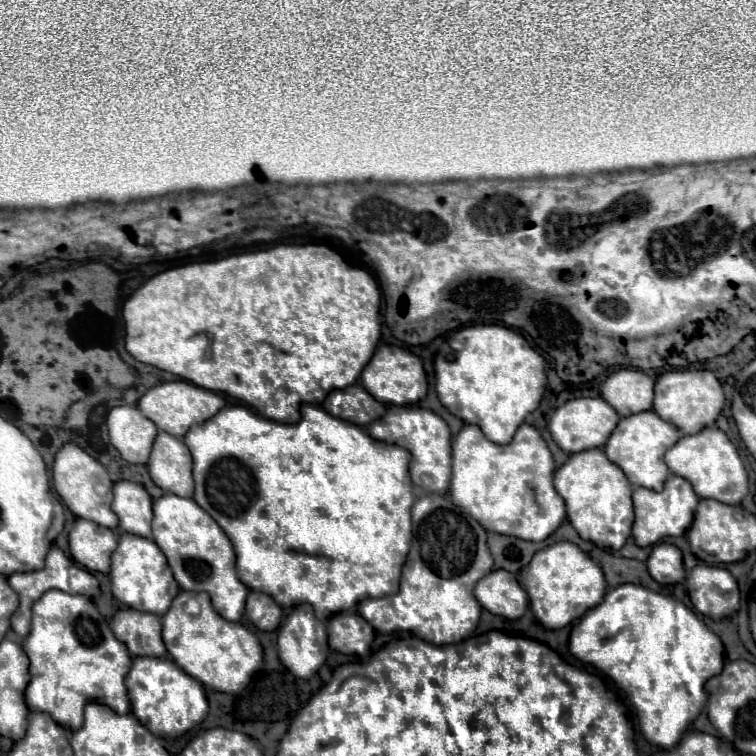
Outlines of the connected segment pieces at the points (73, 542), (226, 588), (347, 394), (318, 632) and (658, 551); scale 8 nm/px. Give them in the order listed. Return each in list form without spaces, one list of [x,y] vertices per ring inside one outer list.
[[[78,518],[68,534],[72,558],[94,572],[110,572],[110,556],[116,550],[116,542],[114,530],[84,518]]]
[[[164,494],[158,500],[154,500],[152,532],[154,542],[166,554],[180,588],[188,592],[208,592],[214,610],[222,618],[238,622],[244,614],[248,586],[244,586],[236,578],[234,548],[228,536],[222,532],[222,528],[212,520],[212,516],[206,510],[202,510],[192,498]]]
[[[352,384],[344,390],[332,390],[332,394],[322,402],[322,408],[332,416],[358,426],[366,426],[386,412],[386,406],[372,398],[360,384]]]
[[[304,604],[304,606],[296,606],[282,622],[280,630],[278,630],[278,656],[282,660],[282,664],[296,676],[296,678],[312,678],[320,666],[324,664],[326,656],[328,656],[328,638],[326,638],[326,630],[324,625],[316,620],[312,606]]]
[[[656,544],[646,560],[646,566],[650,576],[660,584],[678,584],[684,580],[682,552],[674,544]]]

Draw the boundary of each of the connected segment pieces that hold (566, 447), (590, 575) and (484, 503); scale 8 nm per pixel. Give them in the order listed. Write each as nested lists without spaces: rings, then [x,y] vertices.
[[[574,398],[568,400],[564,406],[560,406],[552,418],[550,418],[550,434],[554,438],[554,442],[568,454],[574,452],[582,452],[588,448],[602,448],[608,440],[608,434],[612,434],[612,430],[616,428],[616,422],[620,420],[620,416],[616,414],[616,410],[612,410],[612,406],[608,406],[608,402],[604,402],[604,398]]]
[[[556,542],[534,554],[524,570],[524,588],[538,622],[548,630],[558,630],[580,618],[588,608],[600,604],[606,592],[606,580],[602,568],[576,544]]]
[[[466,424],[452,442],[452,502],[490,532],[532,542],[546,540],[566,518],[564,500],[554,490],[552,476],[552,454],[540,432],[530,424],[522,424],[508,446],[490,442],[474,424]]]

